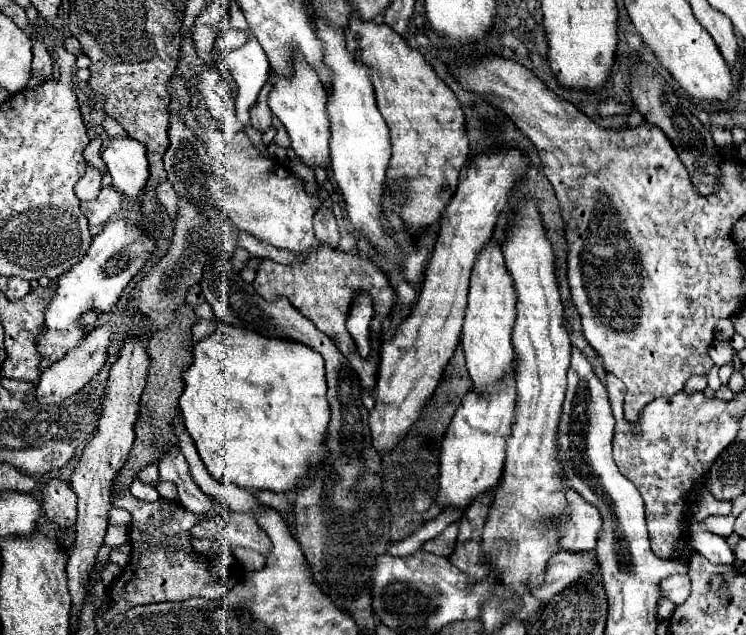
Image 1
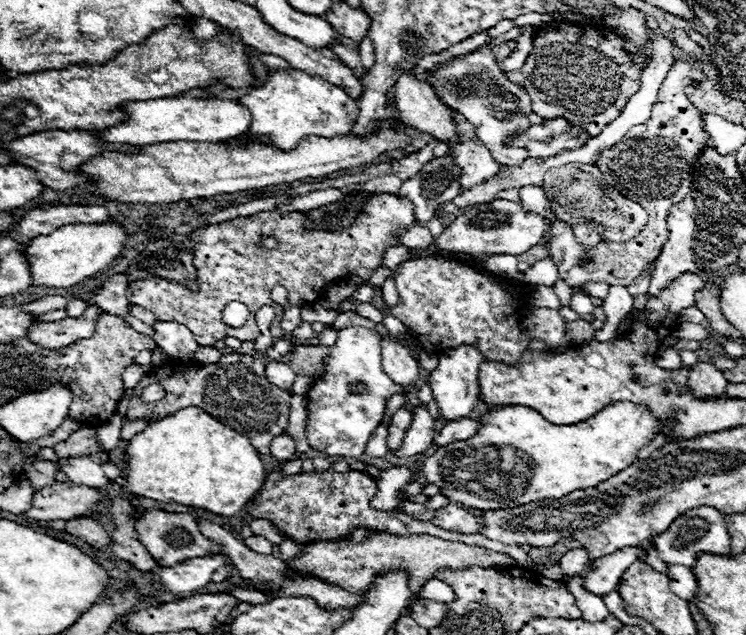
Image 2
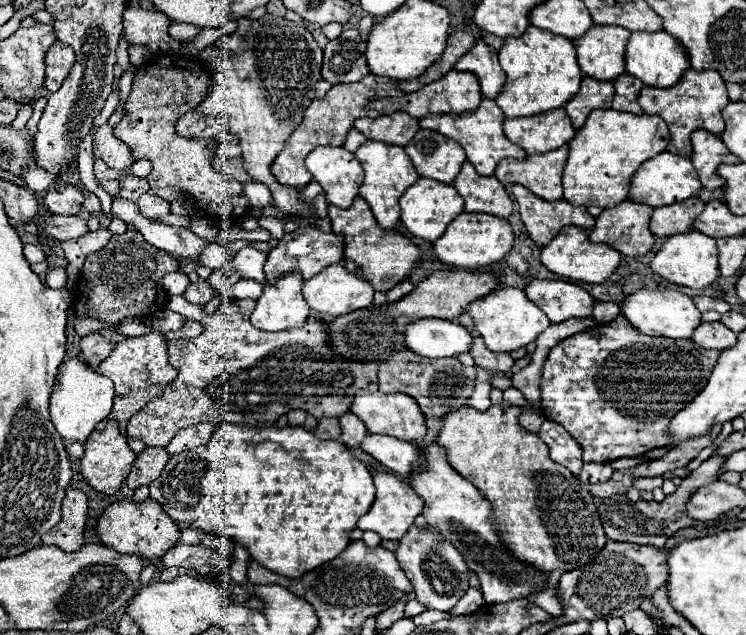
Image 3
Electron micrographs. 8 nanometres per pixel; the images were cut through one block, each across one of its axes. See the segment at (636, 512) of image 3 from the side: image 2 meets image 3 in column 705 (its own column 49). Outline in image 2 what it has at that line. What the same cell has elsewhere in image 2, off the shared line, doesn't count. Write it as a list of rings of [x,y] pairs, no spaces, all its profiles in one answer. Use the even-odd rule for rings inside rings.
[[[28,458],[24,464],[24,472],[26,472],[28,480],[32,482],[34,492],[38,492],[44,486],[56,482],[54,476],[58,472],[58,466],[54,462],[40,462],[38,458]]]

